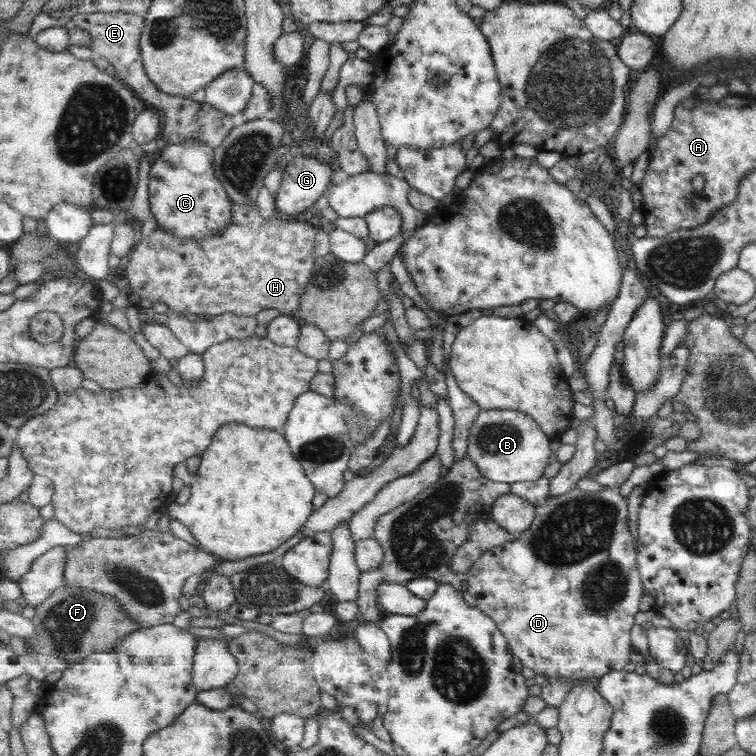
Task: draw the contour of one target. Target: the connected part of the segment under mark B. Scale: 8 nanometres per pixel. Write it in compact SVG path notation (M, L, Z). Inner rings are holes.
M483 409L468 438L468 456L483 476L495 482L536 481L551 462L551 441L532 415L517 410Z

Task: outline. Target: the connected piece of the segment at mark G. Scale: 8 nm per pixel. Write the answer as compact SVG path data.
M299 155L287 163L276 210L280 216L297 216L311 208L331 189L333 170L315 156Z

